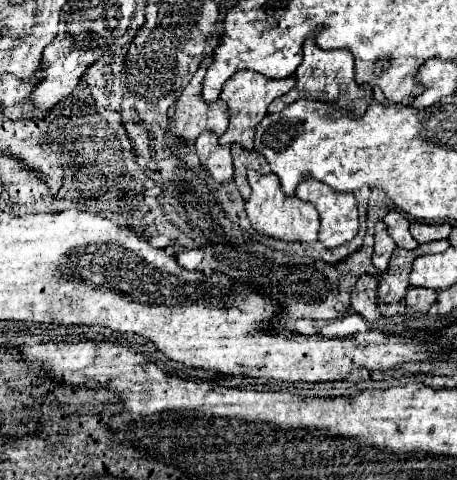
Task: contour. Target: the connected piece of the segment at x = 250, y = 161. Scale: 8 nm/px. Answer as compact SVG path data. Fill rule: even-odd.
M232 146L232 158L234 158L234 182L242 198L246 200L250 196L246 172L256 170L260 174L268 174L270 166L268 162L264 162L264 156L258 150L240 150L240 146Z

